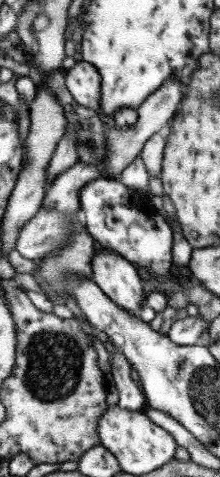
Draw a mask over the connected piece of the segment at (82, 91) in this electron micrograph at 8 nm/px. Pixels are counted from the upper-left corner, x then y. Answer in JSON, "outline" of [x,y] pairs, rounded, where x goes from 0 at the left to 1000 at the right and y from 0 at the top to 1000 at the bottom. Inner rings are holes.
{"outline":[[[350,124],[341,136],[300,147],[295,178],[341,216],[405,231],[450,233],[459,210],[459,159],[405,130]]]}

